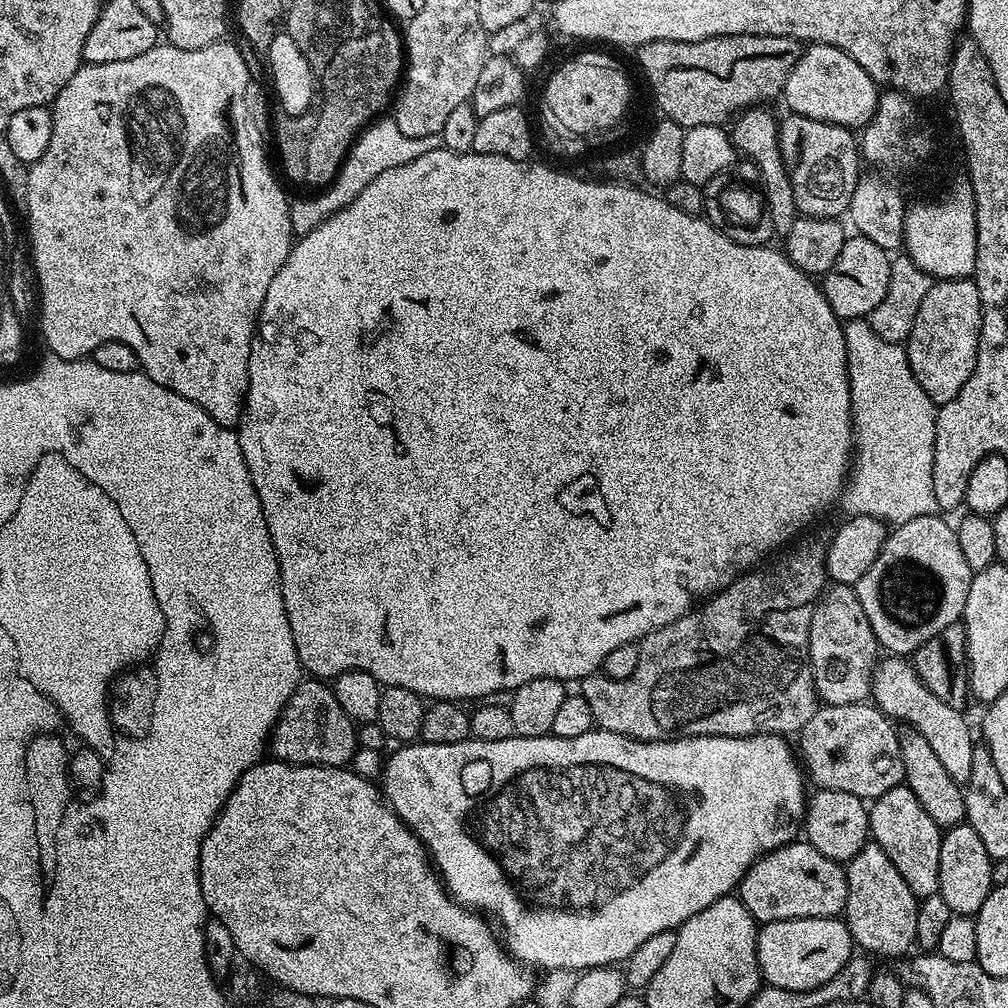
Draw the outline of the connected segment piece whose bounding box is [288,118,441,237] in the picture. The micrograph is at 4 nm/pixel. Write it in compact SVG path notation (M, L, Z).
M380 118L369 124L356 137L331 184L323 190L317 191L320 192L317 196L308 196L305 200L293 199L289 203L290 226L297 237L305 236L310 230L317 228L326 218L330 218L339 208L346 207L358 194L362 194L362 190L366 190L366 186L370 186L370 182L374 182L374 178L378 178L378 174L386 174L386 170L394 170L394 166L414 162L414 158L441 147L439 136L410 138L406 134L402 134L402 130L398 130L395 119L384 119Z

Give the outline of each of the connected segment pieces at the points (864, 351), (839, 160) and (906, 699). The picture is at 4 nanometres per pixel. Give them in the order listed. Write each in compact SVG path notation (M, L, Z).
M864 318L847 321L843 327L854 437L854 463L842 493L847 515L873 516L892 526L905 524L914 518L935 516L938 509L934 498L934 430L938 405L929 398L926 390L922 390L922 386L918 386L904 344L878 338Z
M788 114L785 117L785 120L779 121L778 142L782 150L784 165L790 176L790 186L794 190L796 212L801 216L813 216L814 218L843 217L848 211L848 203L854 194L854 186L862 175L862 167L860 168L862 157L853 129L843 128L830 122L818 122L814 118L795 114Z
M888 654L885 657L885 660L881 659L872 670L870 696L875 706L893 721L901 720L901 725L918 730L918 734L922 734L922 738L930 742L934 754L938 754L938 759L942 761L942 766L950 774L950 778L954 778L954 782L962 786L967 784L970 765L974 763L974 741L972 732L964 721L965 713L939 700L920 680L915 667L909 661L908 664L904 661L907 659L903 655Z

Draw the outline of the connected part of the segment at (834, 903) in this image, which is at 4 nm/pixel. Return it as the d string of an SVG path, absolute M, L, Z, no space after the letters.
M793 842L782 846L773 852L767 852L764 856L759 856L754 865L754 876L756 872L756 904L754 903L754 915L757 925L769 924L775 920L805 920L806 918L826 918L827 916L836 918L841 915L846 906L846 894L848 893L848 878L849 873L843 872L841 865L835 860L826 858L826 854L818 854L815 843L800 844L801 842Z

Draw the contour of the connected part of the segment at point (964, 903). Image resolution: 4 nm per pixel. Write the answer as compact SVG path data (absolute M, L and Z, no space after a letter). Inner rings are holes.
M966 822L955 824L940 837L940 857L938 858L938 878L940 890L938 895L944 899L948 912L957 916L975 917L976 912L986 902L992 892L991 872L993 858L982 846L982 838L978 838Z

